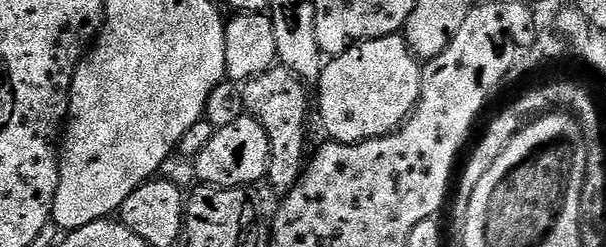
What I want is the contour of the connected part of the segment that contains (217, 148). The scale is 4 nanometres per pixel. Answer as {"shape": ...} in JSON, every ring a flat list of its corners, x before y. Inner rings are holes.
{"shape":[[246,113,239,117,239,121,231,121,231,125,214,130,211,141,207,141,203,153,199,153,195,160,197,175,201,178,198,180,211,187,253,187,268,176,270,157,267,129]]}

